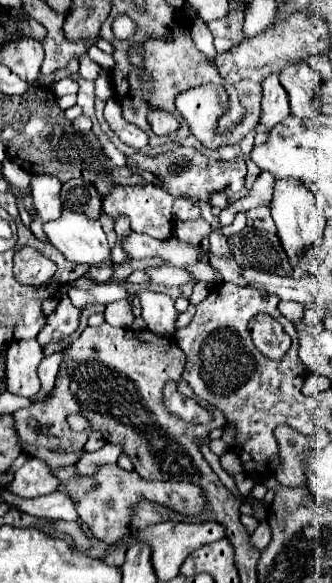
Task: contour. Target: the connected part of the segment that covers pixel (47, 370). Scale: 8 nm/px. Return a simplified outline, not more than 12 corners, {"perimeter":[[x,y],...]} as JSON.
{"perimeter":[[63,351],[45,357],[39,367],[41,389],[31,401],[39,401],[51,391],[55,373],[59,371],[59,357]]}

